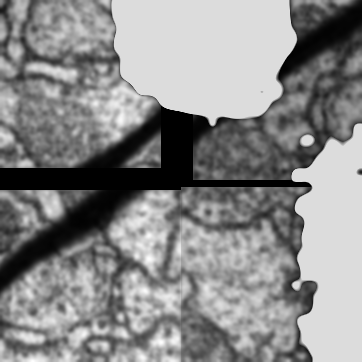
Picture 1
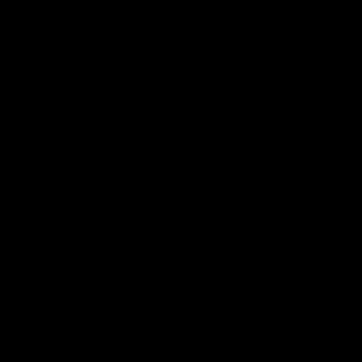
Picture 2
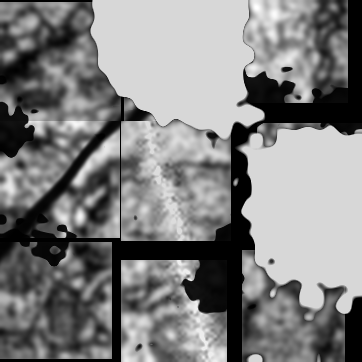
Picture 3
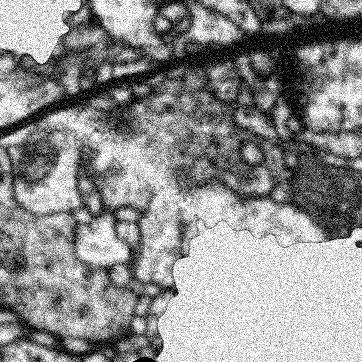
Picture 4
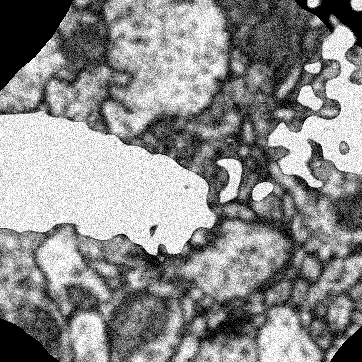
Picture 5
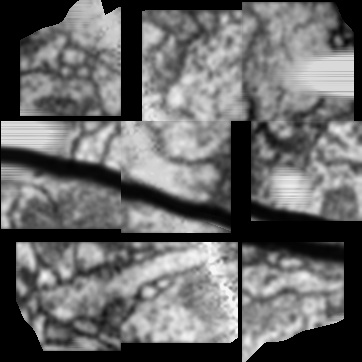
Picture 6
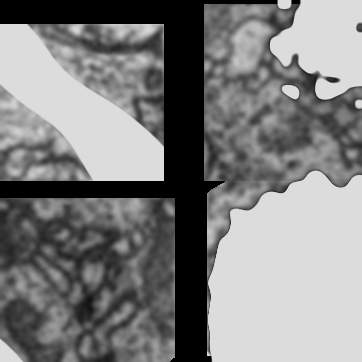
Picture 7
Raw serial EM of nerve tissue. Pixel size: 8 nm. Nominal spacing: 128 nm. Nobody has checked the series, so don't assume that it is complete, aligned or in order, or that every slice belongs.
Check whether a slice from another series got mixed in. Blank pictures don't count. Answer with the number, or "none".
none

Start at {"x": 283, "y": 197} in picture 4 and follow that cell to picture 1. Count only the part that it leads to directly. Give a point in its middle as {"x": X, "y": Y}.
{"x": 282, "y": 219}

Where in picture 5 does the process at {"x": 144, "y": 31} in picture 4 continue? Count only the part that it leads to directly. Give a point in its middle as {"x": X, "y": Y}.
{"x": 287, "y": 355}

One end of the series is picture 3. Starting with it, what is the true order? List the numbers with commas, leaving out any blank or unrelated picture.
3, 7, 6, 1, 5, 4

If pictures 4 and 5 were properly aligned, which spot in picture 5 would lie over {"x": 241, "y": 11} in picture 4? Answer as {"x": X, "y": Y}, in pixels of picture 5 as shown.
{"x": 351, "y": 245}

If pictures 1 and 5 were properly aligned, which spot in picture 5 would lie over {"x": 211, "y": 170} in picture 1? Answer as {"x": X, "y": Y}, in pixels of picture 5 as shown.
{"x": 178, "y": 145}

